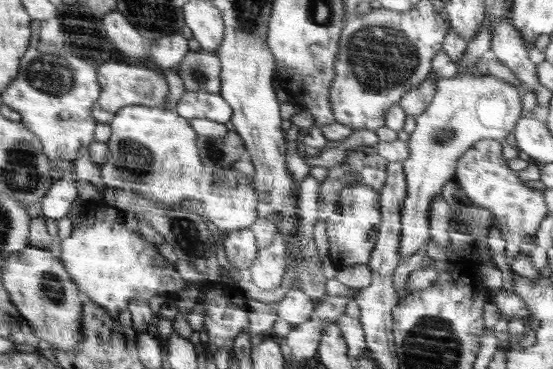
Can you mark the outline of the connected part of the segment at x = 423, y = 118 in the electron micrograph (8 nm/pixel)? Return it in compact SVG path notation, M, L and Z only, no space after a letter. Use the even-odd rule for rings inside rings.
M485 72L438 78L432 101L415 117L416 128L407 142L410 153L402 162L407 196L401 211L400 259L407 260L430 239L431 202L435 196L441 195L441 187L453 178L457 159L479 140L503 141L525 114L522 111L521 88Z

